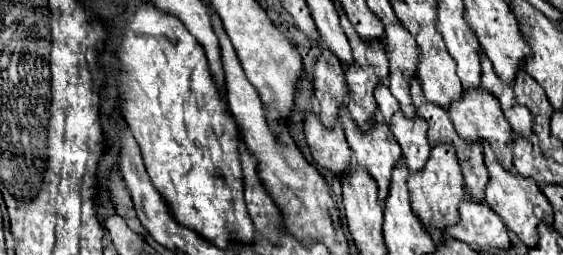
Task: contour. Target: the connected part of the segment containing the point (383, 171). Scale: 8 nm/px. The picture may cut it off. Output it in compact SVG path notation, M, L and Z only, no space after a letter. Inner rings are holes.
M340 108L340 122L346 132L346 140L354 152L356 164L362 166L376 180L378 200L386 202L392 170L402 158L396 138L392 136L392 132L388 132L388 126L382 120L376 120L376 124L368 132L360 132L352 124L346 108Z

